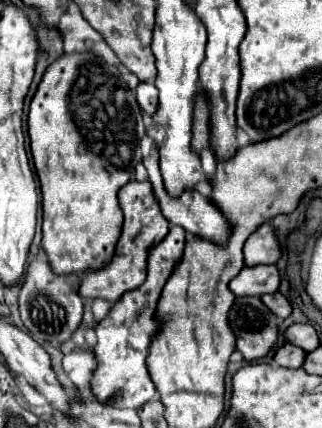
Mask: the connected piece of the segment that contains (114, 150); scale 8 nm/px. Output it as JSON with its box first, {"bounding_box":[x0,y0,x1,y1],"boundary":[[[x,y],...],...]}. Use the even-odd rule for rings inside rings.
{"bounding_box":[28,51,146,275],"boundary":[[[84,51],[84,53],[64,53],[62,57],[58,57],[44,73],[36,95],[32,97],[30,103],[30,113],[28,113],[28,135],[30,135],[30,151],[34,157],[34,165],[36,165],[36,173],[40,179],[40,187],[42,187],[42,207],[44,207],[44,223],[42,223],[42,247],[48,255],[48,261],[54,269],[54,273],[64,275],[64,273],[86,273],[92,269],[100,269],[104,267],[112,255],[114,255],[114,247],[118,243],[120,231],[122,231],[122,209],[118,205],[118,191],[130,181],[130,173],[134,169],[136,163],[142,161],[142,151],[140,151],[140,141],[146,135],[144,125],[142,125],[142,111],[136,103],[136,93],[126,85],[126,81],[122,79],[122,73],[116,65],[108,65],[100,55],[92,53],[92,51]]]}

